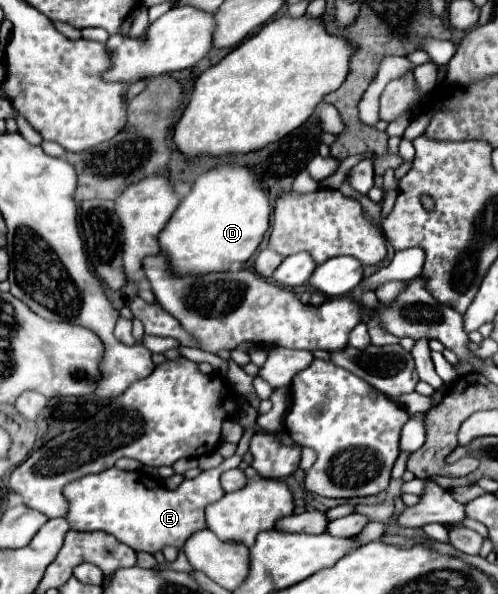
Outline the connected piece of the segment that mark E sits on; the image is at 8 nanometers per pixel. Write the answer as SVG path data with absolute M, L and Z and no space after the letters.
M240 457L224 459L222 465L202 471L194 479L182 481L172 491L162 487L160 481L152 479L144 471L128 473L112 467L108 471L82 477L64 489L64 495L70 501L70 509L66 515L70 521L70 529L110 533L118 541L130 545L134 551L156 553L166 545L180 549L194 531L206 527L206 505L224 497L224 489L220 487L220 475L226 469L238 467L238 463Z

